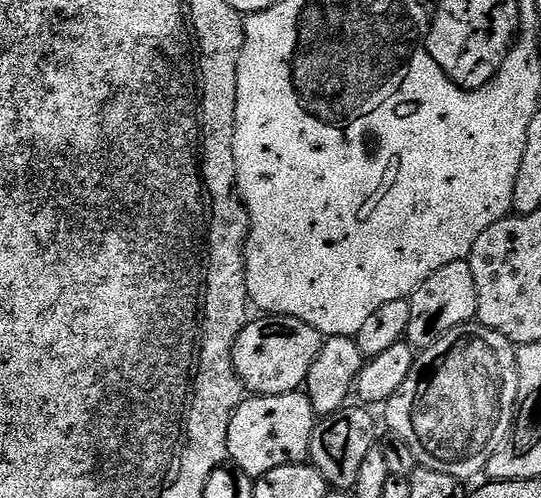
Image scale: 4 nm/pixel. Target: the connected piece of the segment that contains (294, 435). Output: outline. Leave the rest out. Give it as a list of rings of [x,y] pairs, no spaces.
[[[303,391],[269,396],[249,395],[240,401],[230,418],[228,454],[239,471],[253,478],[270,474],[278,466],[307,464],[312,454],[312,435],[318,417],[310,398]]]

